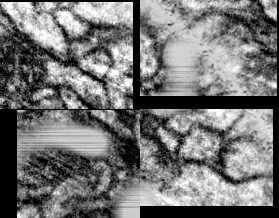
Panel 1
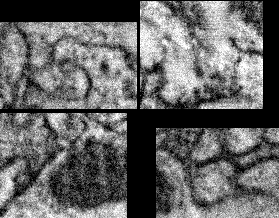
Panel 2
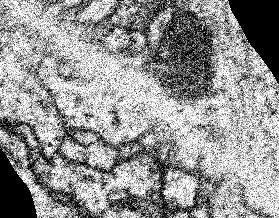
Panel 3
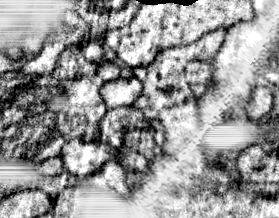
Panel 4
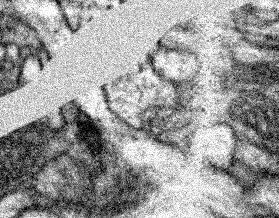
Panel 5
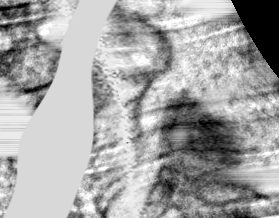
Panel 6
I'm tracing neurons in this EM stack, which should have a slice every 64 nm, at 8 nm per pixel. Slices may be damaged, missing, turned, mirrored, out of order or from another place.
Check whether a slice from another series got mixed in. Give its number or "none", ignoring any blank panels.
none

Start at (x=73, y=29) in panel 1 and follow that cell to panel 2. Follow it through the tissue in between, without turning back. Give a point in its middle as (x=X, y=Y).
(x=120, y=104)

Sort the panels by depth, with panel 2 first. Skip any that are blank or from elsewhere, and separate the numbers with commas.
2, 3, 6, 5, 4, 1

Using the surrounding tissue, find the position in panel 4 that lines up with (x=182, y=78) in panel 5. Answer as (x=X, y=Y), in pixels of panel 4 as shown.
(x=117, y=103)

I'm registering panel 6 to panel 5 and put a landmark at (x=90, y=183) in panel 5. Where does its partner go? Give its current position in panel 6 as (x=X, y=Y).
(x=198, y=170)

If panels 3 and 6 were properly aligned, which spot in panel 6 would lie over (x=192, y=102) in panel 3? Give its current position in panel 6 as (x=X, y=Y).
(x=168, y=96)

